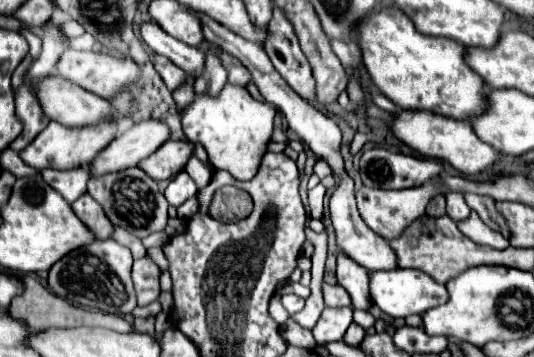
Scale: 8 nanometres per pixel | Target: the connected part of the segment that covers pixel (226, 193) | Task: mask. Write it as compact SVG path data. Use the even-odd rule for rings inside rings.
M234 186L220 188L212 200L212 216L220 220L242 220L252 212L252 198Z

